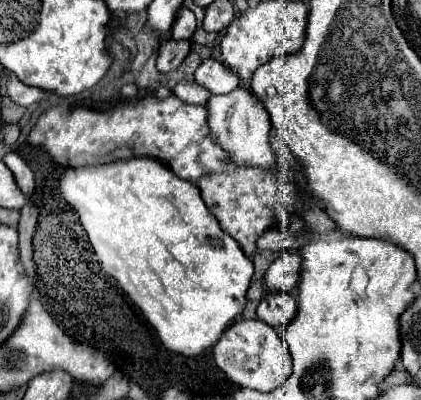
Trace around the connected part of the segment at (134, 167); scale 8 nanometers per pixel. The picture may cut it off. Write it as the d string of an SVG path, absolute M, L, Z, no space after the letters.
M133 157L107 165L65 169L57 187L61 199L79 215L105 273L109 273L143 311L169 351L197 357L211 349L223 331L241 315L253 277L253 263L239 243L219 229L217 219L211 217L199 189L191 181L179 179L153 159Z

